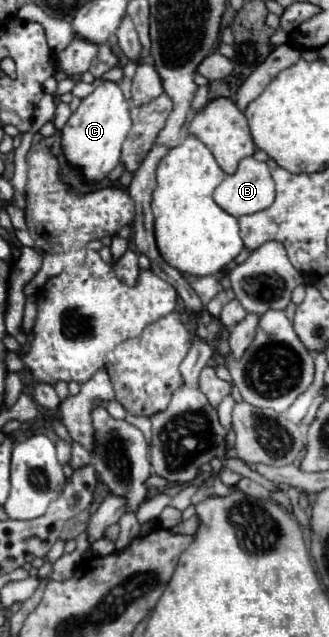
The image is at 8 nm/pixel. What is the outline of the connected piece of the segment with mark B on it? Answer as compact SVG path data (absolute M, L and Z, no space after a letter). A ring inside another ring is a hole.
M244 158L238 170L214 190L214 202L234 218L268 208L274 202L274 180L266 162Z

